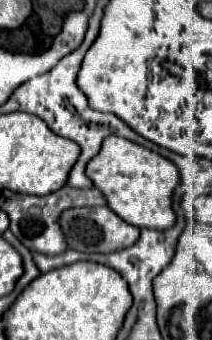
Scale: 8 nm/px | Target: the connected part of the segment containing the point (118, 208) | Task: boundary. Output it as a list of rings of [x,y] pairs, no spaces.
[[[106,137],[100,153],[86,165],[86,175],[106,195],[108,207],[136,227],[170,229],[176,223],[172,191],[180,185],[178,167],[162,155],[136,145],[124,137]]]

